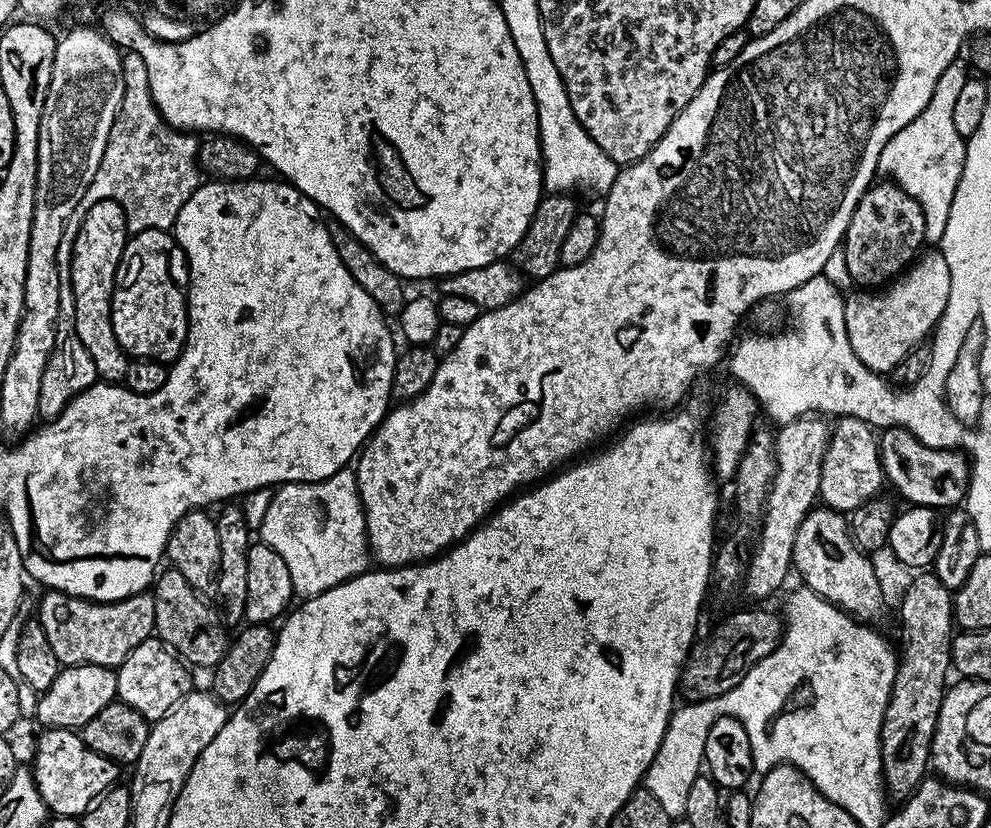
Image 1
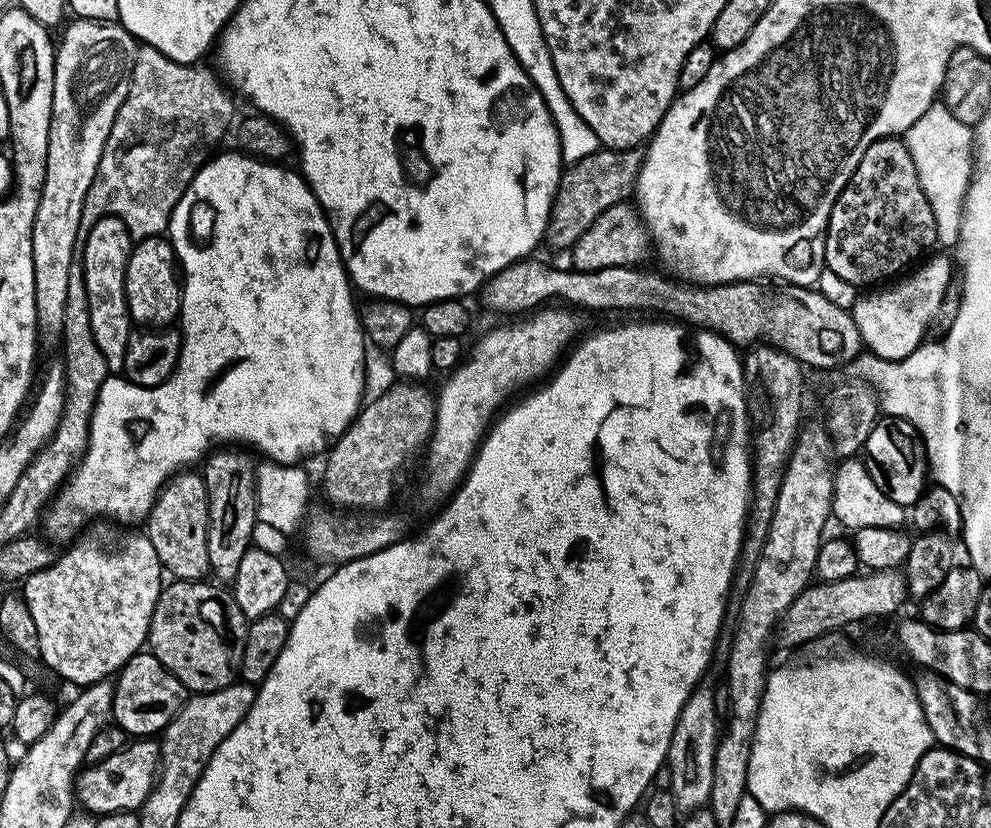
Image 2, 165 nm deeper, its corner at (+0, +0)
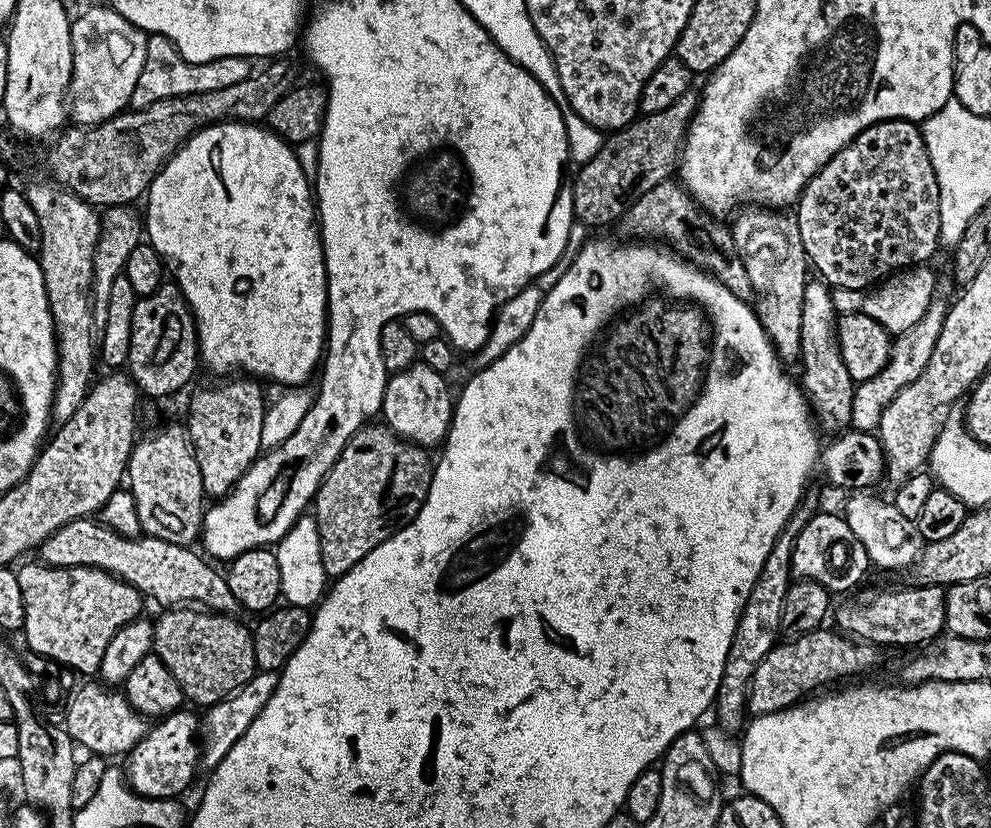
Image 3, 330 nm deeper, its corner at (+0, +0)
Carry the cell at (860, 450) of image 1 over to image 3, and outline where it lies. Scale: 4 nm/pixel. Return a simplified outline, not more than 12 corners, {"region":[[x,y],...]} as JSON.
{"region":[[856,490],[844,521],[873,565],[911,569],[925,540],[895,503]]}

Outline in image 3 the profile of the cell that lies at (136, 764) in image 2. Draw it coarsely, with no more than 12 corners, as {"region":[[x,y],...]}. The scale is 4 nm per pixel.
{"region":[[157,719],[126,756],[128,787],[180,798],[202,764],[202,720]]}

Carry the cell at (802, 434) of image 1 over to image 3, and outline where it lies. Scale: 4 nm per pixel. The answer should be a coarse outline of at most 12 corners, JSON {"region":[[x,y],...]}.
{"region":[[934,298],[874,378],[857,383],[851,427],[875,433],[882,410],[926,370],[949,301]]}

